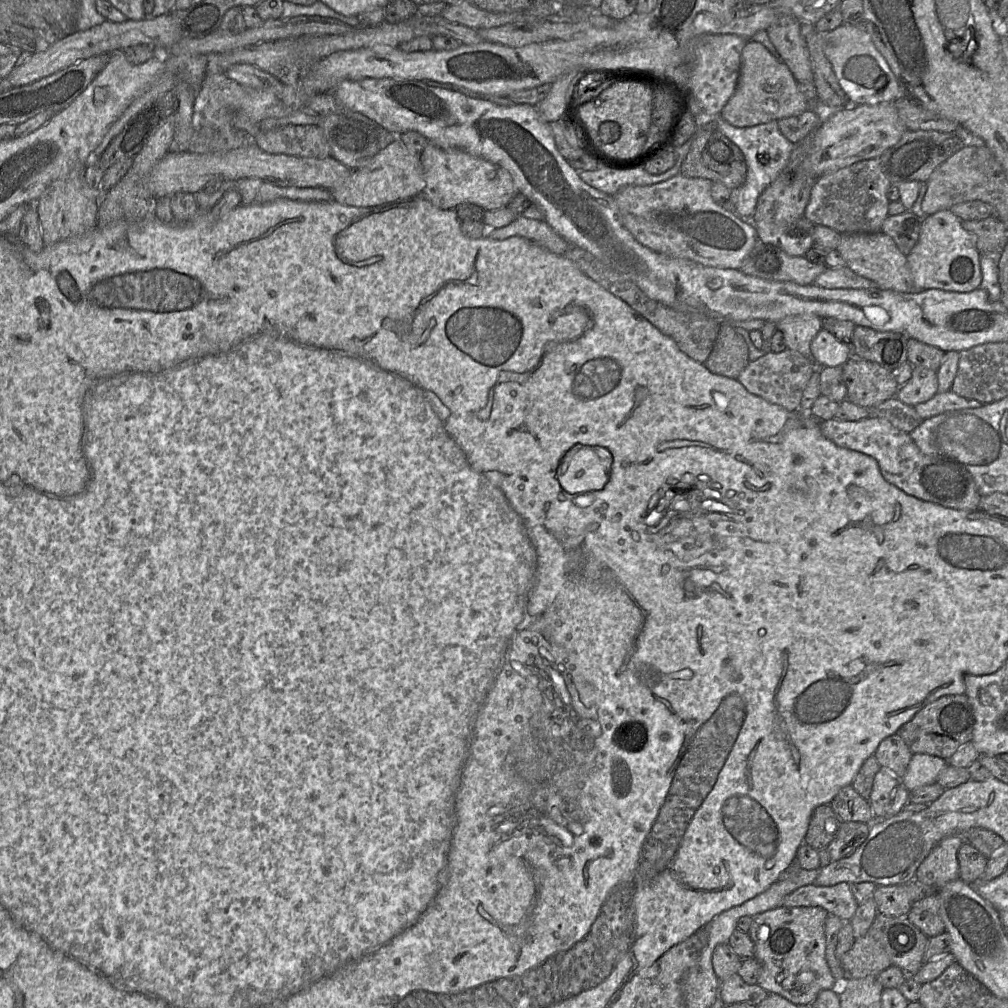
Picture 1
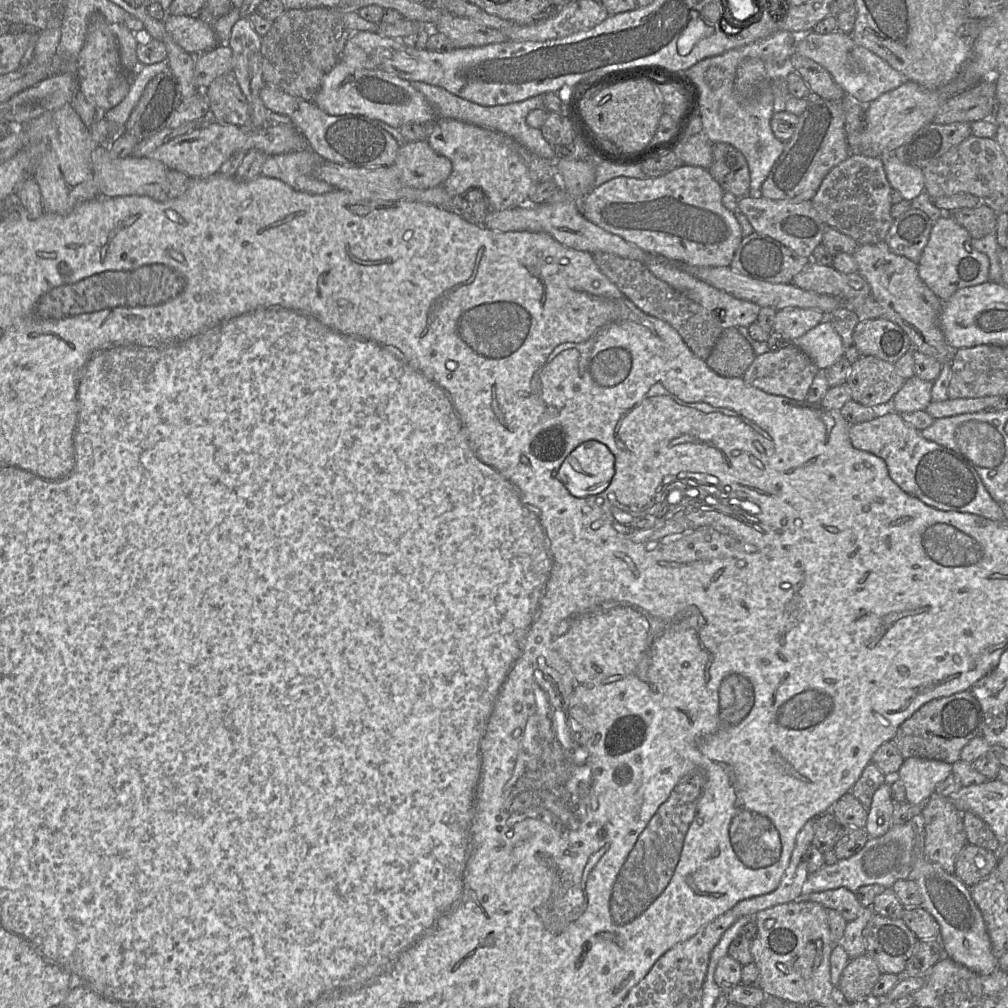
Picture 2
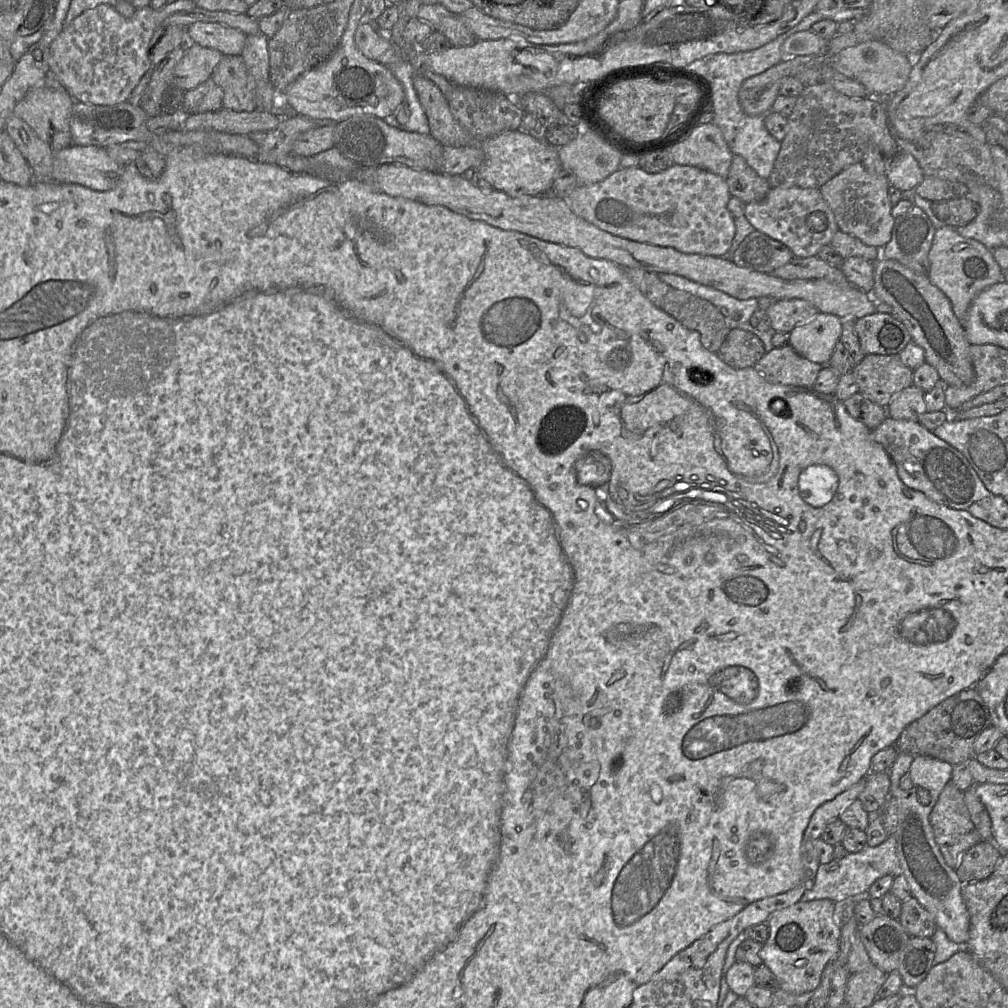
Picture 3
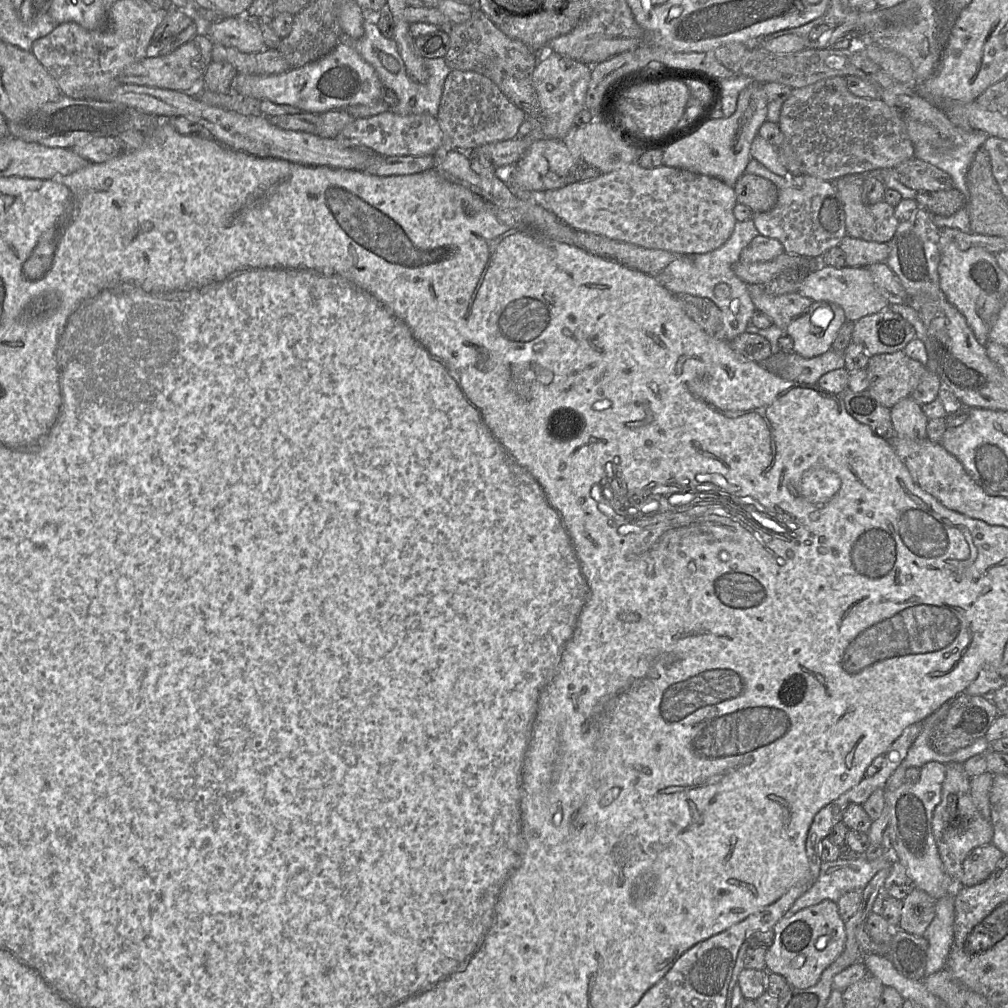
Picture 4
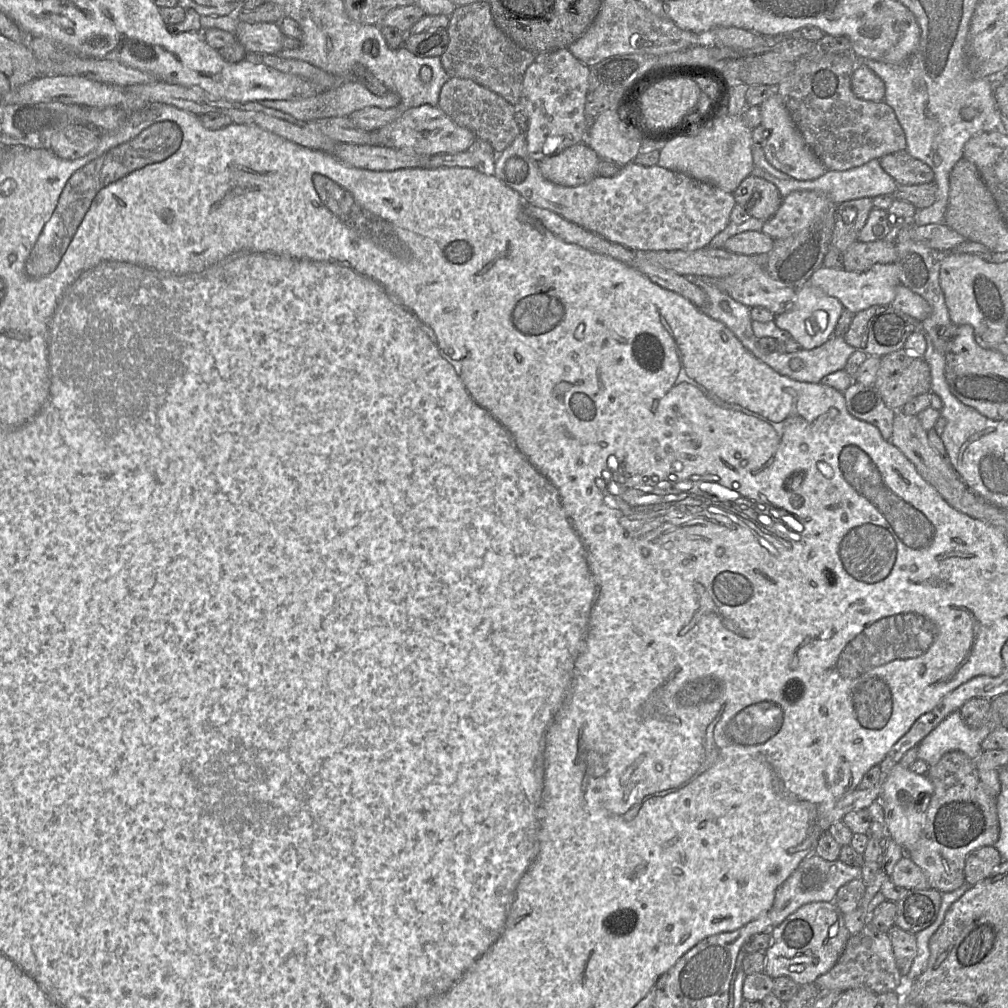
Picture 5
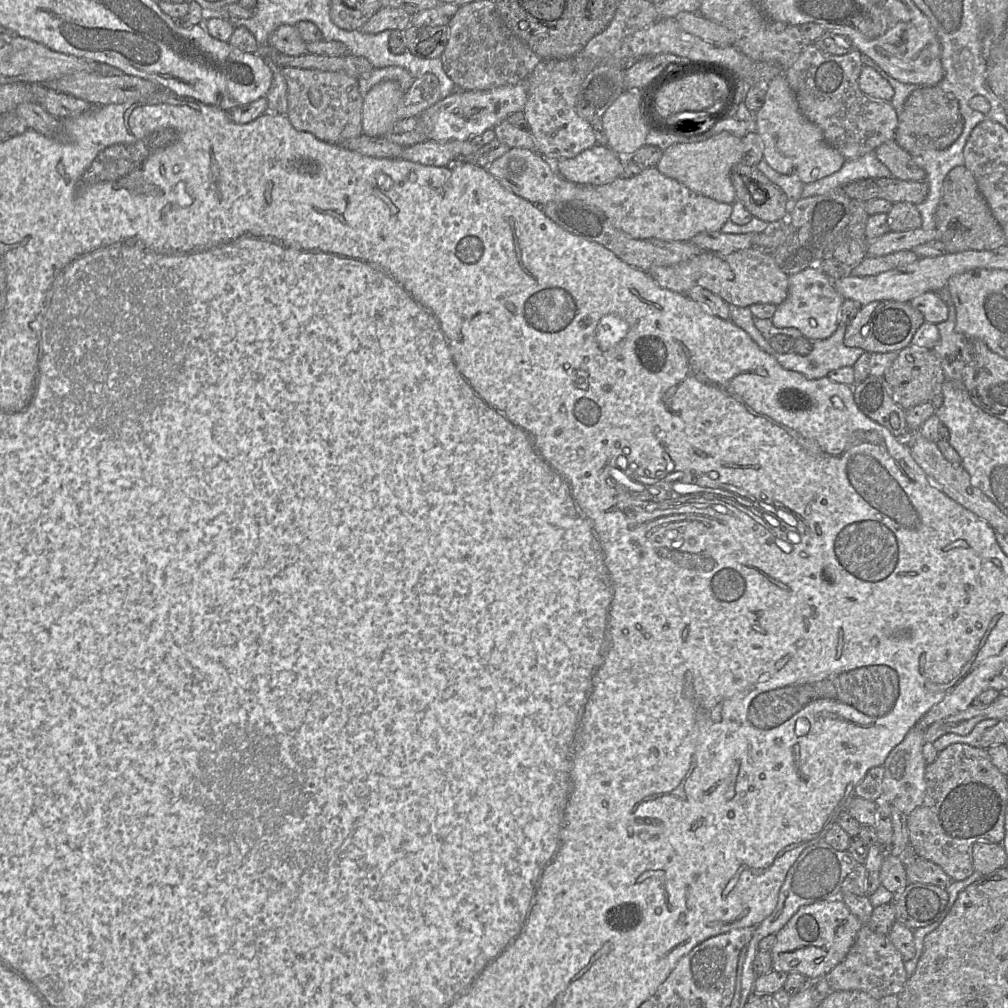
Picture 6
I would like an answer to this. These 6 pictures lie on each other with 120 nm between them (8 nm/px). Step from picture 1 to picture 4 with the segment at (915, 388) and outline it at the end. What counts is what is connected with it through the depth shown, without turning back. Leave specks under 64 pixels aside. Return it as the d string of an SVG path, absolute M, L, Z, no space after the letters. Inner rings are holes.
M911 397L900 400L890 411L894 435L912 440L927 438L926 427L929 419Z

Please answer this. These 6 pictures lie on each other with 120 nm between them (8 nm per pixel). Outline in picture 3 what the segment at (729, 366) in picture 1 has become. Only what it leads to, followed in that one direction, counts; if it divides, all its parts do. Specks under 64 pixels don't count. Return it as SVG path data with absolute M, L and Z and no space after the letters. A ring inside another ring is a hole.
M735 328L729 331L716 354L733 369L744 369L754 366L766 351L755 334Z

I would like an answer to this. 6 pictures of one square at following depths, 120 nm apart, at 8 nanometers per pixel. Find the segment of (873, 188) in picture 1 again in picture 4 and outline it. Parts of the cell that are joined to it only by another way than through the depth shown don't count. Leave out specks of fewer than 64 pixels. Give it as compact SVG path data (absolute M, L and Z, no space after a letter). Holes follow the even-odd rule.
M846 175L833 182L839 200L845 214L846 235L856 239L872 241L878 243L888 243L899 224L894 216L894 207L884 201L875 204L863 202L863 179L858 178L862 175Z

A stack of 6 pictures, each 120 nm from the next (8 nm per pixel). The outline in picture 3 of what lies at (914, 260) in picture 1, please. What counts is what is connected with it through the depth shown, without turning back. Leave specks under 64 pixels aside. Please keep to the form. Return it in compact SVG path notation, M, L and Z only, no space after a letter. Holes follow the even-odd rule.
M945 225L936 229L928 255L929 280L950 300L954 314L964 321L974 298L988 287L1003 280L1002 269L991 250L982 243L961 236L956 227Z

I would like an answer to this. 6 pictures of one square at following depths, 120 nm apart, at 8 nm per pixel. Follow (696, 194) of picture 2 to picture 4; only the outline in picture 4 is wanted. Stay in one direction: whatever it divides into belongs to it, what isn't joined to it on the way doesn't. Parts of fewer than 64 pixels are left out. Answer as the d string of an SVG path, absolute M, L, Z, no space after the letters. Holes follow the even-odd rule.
M636 162L592 180L539 194L544 208L574 229L676 255L705 254L721 247L734 230L733 208L738 203L733 188L717 178L664 165L645 169Z

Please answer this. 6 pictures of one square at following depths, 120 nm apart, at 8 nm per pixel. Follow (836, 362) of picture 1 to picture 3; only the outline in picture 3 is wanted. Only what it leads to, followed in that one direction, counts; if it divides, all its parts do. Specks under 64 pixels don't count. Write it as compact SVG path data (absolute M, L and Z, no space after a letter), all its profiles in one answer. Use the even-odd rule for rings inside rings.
M818 314L797 325L790 332L789 345L809 361L826 365L842 334L842 319L832 314Z

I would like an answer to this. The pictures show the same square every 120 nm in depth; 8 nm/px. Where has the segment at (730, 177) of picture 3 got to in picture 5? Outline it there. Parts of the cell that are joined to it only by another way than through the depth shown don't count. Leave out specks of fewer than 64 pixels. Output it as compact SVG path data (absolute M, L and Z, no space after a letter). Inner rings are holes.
M751 174L742 180L733 197L751 217L762 221L771 218L783 200L774 184Z

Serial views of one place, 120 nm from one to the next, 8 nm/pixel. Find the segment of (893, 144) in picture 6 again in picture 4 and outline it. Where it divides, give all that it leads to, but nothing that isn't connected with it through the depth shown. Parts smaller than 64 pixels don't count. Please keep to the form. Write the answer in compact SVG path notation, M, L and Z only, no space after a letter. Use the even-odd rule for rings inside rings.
M912 158L893 169L898 180L915 191L939 191L954 188L951 177L937 167Z

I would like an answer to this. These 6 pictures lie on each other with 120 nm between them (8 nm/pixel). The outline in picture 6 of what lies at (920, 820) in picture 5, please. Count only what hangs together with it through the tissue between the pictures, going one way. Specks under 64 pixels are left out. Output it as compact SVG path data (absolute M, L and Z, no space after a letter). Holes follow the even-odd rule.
M913 727L904 740L888 755L884 762L883 793L879 802L886 802L909 816L924 801L926 793L925 771L927 763L923 756L925 730Z

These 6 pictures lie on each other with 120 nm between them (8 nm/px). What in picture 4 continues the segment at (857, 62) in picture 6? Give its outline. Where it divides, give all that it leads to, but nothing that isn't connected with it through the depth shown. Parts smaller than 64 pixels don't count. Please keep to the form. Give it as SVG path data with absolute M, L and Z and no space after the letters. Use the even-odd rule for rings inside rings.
M842 76L791 89L790 96L782 103L778 125L783 140L791 146L802 163L803 175L823 181L835 181L846 175L865 174L876 169L894 169L914 157L913 143L898 114L880 99L859 98L851 94Z

